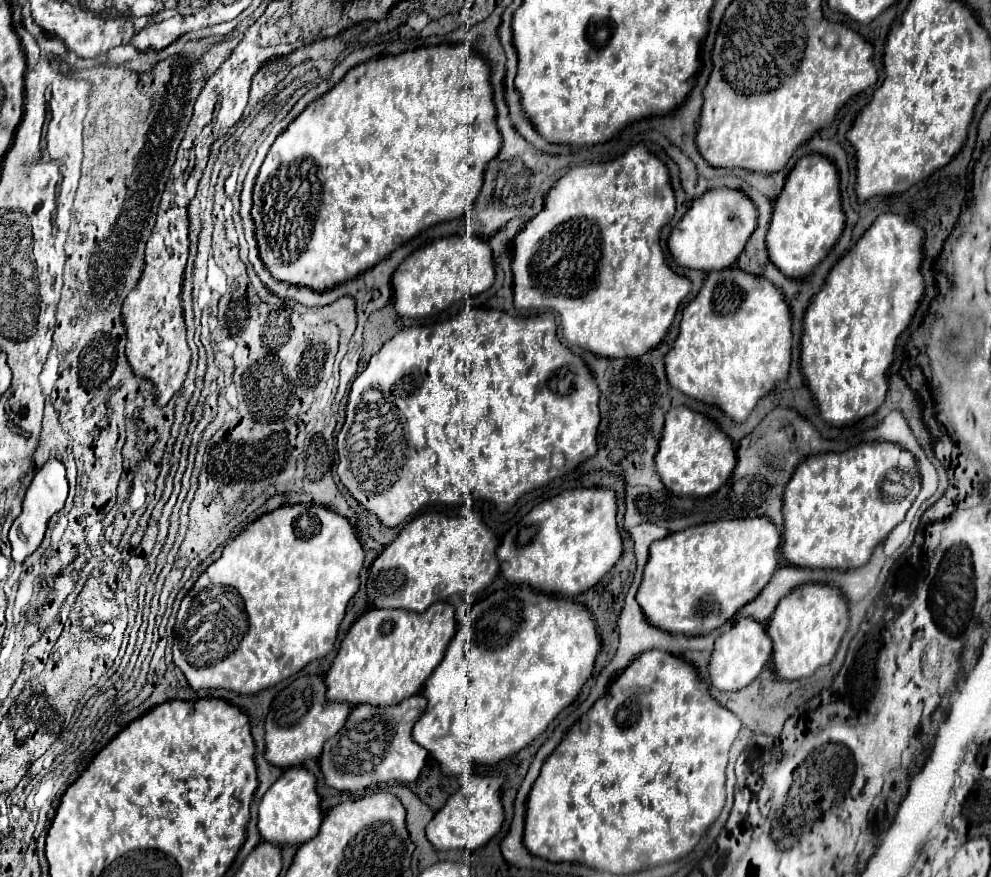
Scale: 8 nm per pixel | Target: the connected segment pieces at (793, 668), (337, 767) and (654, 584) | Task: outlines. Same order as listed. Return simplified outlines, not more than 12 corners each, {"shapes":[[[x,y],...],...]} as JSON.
{"shapes":[[[804,584],[766,628],[782,680],[830,664],[848,630],[840,588]],[[360,704],[326,742],[334,790],[412,784],[428,752],[412,740],[426,710]],[[772,520],[654,542],[636,600],[650,624],[710,634],[778,570]]]}

